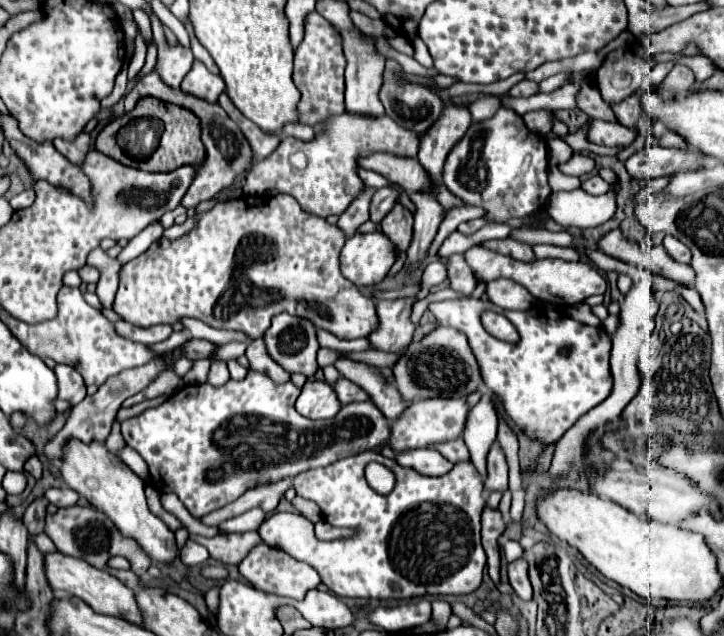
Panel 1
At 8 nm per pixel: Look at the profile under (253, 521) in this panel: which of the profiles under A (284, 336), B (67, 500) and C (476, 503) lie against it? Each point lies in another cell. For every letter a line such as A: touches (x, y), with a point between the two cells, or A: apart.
A: apart
B: apart
C: touches (262, 521)

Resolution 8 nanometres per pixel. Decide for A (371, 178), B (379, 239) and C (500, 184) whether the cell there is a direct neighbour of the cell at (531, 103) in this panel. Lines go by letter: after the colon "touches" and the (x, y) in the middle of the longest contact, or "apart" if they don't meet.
A: apart
B: apart
C: touches (512, 109)

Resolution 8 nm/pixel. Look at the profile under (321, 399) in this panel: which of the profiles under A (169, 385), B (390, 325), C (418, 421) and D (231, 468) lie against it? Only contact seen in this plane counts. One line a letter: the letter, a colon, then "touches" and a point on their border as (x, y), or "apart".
A: apart
B: apart
C: apart
D: touches (308, 416)

